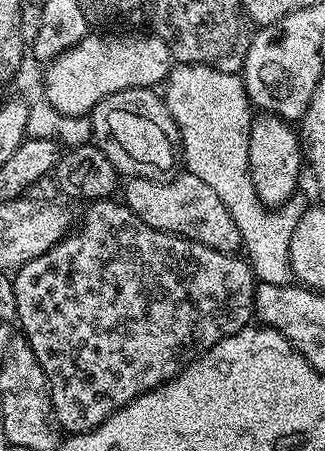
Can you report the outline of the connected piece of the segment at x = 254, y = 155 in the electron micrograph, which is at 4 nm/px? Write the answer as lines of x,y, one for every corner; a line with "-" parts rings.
265,113
259,114
251,125
248,137
248,165
259,200
268,208
281,206
299,190
298,174
304,171
304,152
299,132
290,127
293,126
287,120

